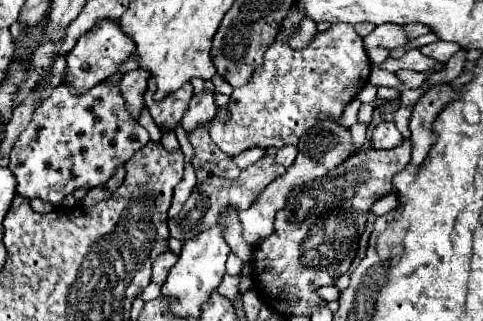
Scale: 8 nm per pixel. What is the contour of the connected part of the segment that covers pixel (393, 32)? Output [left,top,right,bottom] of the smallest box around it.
[363,23,409,49]

